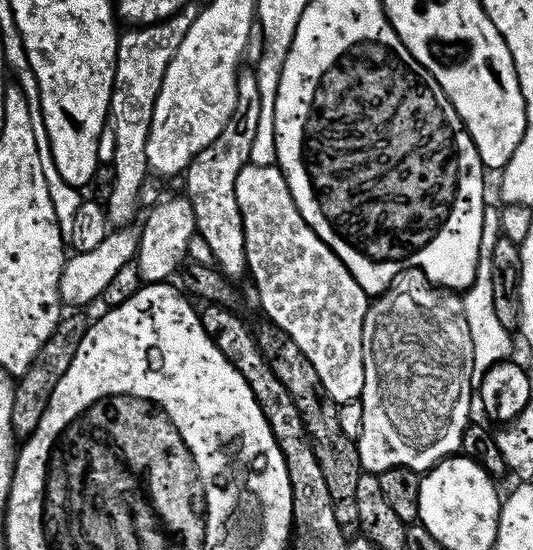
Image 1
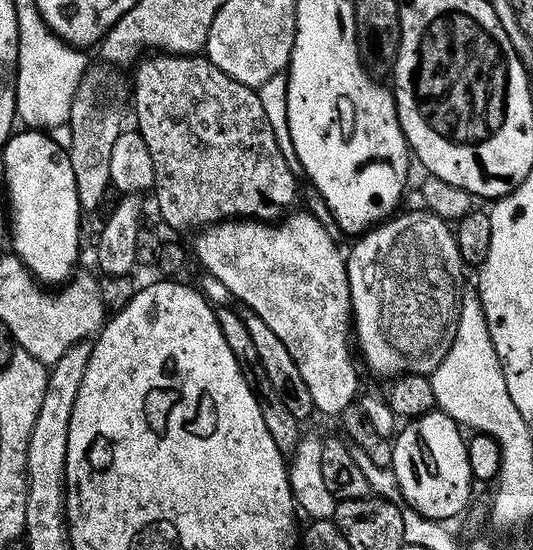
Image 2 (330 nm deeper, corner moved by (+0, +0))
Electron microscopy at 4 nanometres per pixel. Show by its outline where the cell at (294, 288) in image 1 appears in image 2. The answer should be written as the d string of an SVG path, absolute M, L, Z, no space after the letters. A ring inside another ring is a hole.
M296 212L293 216L286 216L279 222L237 218L234 220L221 220L219 224L209 224L207 228L195 233L196 256L202 263L208 264L208 268L206 268L207 275L218 278L218 282L222 282L222 286L226 286L228 295L233 301L241 300L239 303L243 307L249 308L254 314L258 314L258 318L262 318L262 322L266 322L266 326L270 326L270 330L274 330L274 334L278 334L278 338L282 338L282 346L286 346L286 350L290 350L290 358L294 358L302 378L306 381L306 386L310 386L313 409L317 413L325 412L326 415L336 418L347 408L353 407L354 401L358 396L358 391L356 392L356 368L352 365L352 352L348 349L348 340L350 344L350 301L348 299L346 256L342 248L340 252L335 238L328 233L327 226L318 217L311 216L308 212Z

